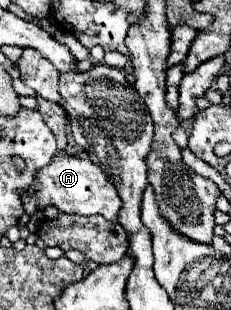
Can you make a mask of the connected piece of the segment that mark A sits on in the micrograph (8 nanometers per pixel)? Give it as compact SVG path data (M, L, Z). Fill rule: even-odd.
M65 154L55 156L45 168L39 168L35 172L33 184L21 192L21 202L27 216L33 216L35 212L47 206L55 206L59 212L67 214L101 214L111 222L117 222L117 212L121 208L121 198L113 182L101 172L101 168L97 168L97 164L93 164L91 160L81 160Z

